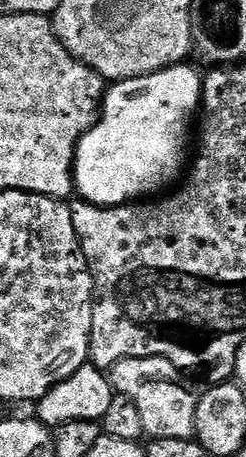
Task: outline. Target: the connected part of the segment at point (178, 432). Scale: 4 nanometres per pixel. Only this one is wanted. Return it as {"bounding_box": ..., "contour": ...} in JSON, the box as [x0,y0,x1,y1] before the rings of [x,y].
{"bounding_box":[108,358,199,440],"contour":[[[124,358],[112,366],[108,376],[114,391],[127,396],[127,400],[133,401],[135,408],[139,408],[143,428],[150,439],[183,440],[194,437],[199,394],[193,391],[194,383],[175,368],[175,364],[165,358]]]}

